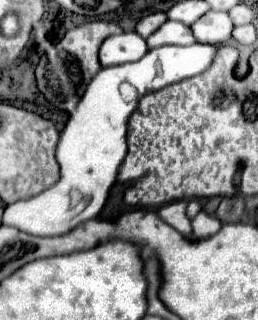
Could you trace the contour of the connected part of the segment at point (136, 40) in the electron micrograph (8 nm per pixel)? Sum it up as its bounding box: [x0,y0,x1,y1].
[99,33,149,67]

